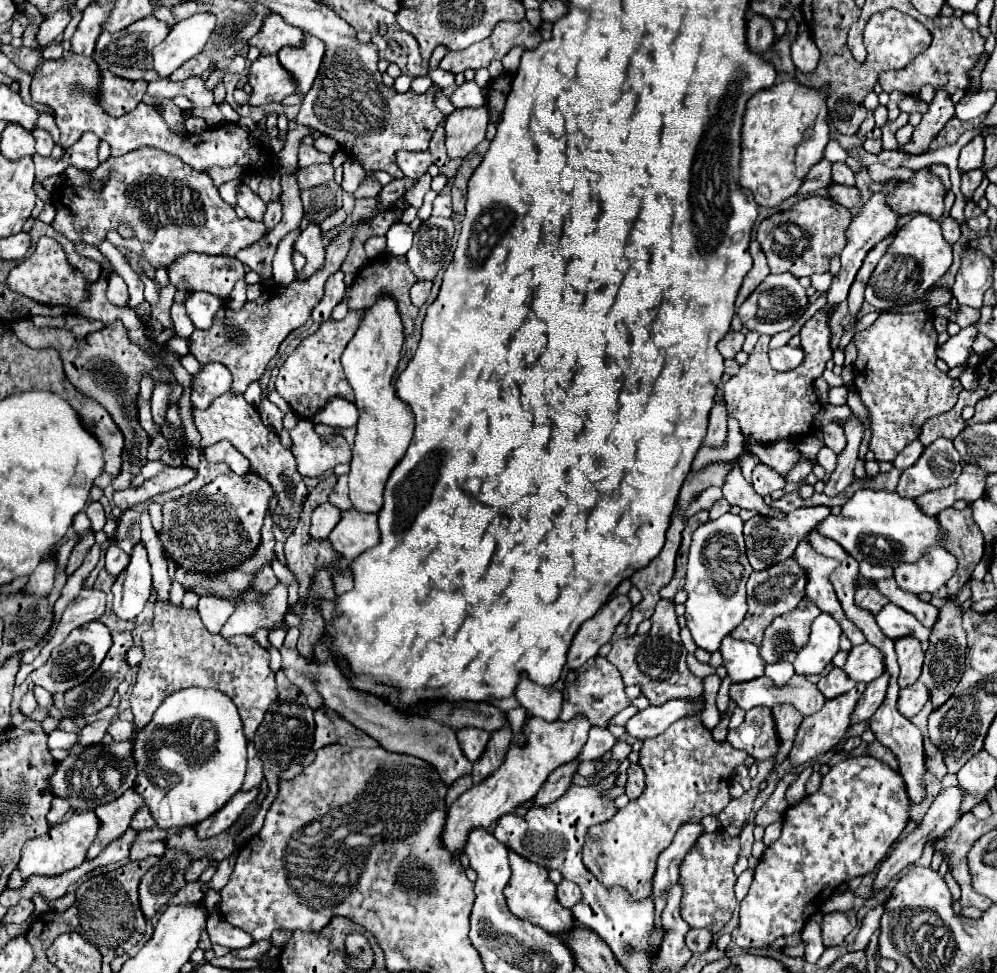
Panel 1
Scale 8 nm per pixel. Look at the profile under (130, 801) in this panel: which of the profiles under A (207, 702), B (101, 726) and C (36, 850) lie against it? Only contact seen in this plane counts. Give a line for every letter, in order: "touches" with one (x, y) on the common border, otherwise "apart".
A: touches (139, 794)
B: apart
C: touches (97, 832)

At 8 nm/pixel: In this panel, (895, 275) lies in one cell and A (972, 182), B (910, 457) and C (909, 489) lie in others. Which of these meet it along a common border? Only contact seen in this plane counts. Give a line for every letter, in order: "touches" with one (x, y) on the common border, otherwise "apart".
A: apart
B: apart
C: apart

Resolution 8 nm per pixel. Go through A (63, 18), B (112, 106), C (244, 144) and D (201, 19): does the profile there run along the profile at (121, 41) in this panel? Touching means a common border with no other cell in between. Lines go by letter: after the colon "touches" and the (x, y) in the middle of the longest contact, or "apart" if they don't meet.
A: apart
B: touches (120, 76)
C: touches (95, 62)
D: touches (158, 45)

